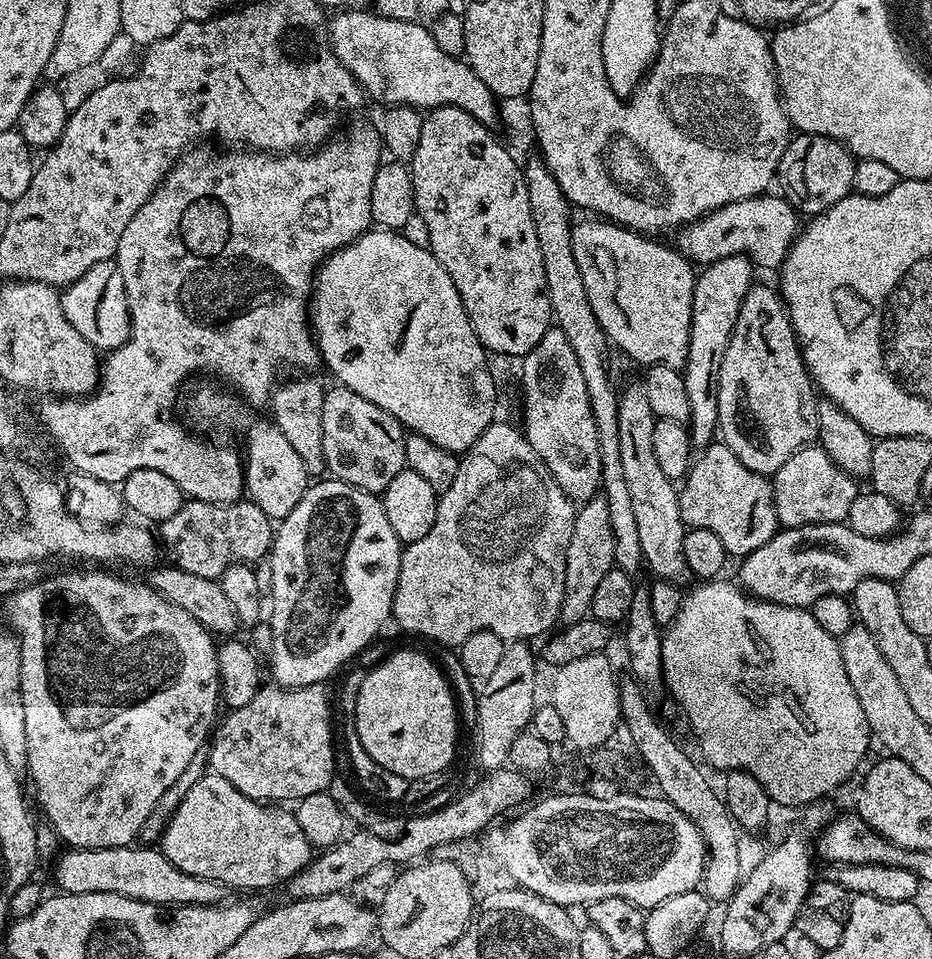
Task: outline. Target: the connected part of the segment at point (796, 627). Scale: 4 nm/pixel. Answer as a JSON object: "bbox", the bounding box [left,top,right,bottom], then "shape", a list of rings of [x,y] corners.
{"bbox":[662,578,870,809],"shape":[[[713,578],[701,583],[700,588],[689,591],[684,598],[680,612],[672,619],[672,623],[663,629],[662,635],[662,670],[664,671],[663,683],[668,684],[668,692],[676,699],[678,707],[684,711],[692,732],[696,735],[696,744],[700,747],[699,759],[709,769],[724,768],[723,770],[739,770],[749,772],[768,791],[768,797],[777,805],[785,804],[788,808],[803,809],[809,804],[814,804],[825,799],[827,792],[832,792],[843,780],[852,776],[852,771],[864,760],[868,752],[870,731],[866,715],[862,712],[862,705],[858,700],[850,679],[846,676],[846,669],[842,662],[842,650],[837,637],[826,634],[818,622],[814,622],[811,611],[807,608],[795,608],[782,604],[761,602],[755,596],[749,596],[743,588],[732,584],[725,578]]]}

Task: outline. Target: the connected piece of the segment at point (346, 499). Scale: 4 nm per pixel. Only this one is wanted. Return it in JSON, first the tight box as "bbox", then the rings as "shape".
{"bbox":[267,478,402,688],"shape":[[[327,478],[321,484],[313,483],[304,492],[303,498],[290,510],[285,520],[279,521],[272,538],[272,551],[267,557],[270,562],[270,574],[272,575],[272,616],[270,623],[273,630],[273,648],[270,653],[272,659],[272,676],[281,688],[305,688],[311,684],[324,684],[343,666],[347,660],[352,660],[376,635],[384,623],[389,623],[392,615],[392,599],[396,593],[398,582],[398,570],[400,569],[400,554],[402,545],[394,534],[390,522],[386,519],[383,499],[375,492],[367,492],[356,488],[335,478]]]}

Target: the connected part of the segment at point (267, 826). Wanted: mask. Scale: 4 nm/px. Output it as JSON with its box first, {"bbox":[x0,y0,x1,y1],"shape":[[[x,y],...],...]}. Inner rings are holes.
{"bbox":[158,774,314,888],"shape":[[[205,774],[200,781],[195,782],[194,786],[190,786],[185,797],[182,798],[181,804],[174,810],[172,816],[168,820],[168,824],[164,828],[163,836],[159,839],[158,844],[162,849],[166,858],[170,858],[170,862],[174,862],[174,866],[178,866],[178,870],[182,870],[186,874],[194,874],[198,878],[206,878],[207,880],[217,880],[219,884],[232,888],[272,888],[275,884],[280,886],[287,885],[288,879],[300,871],[314,859],[314,849],[310,841],[306,838],[306,834],[302,834],[302,826],[298,826],[295,815],[291,811],[283,812],[283,807],[269,806],[267,803],[251,800],[246,798],[246,794],[242,794],[238,790],[234,790],[234,786],[230,786],[230,782],[226,782],[226,778],[215,774]]]}

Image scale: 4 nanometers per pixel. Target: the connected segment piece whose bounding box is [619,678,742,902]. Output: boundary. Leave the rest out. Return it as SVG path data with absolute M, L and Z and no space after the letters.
M631 678L621 679L620 685L620 719L623 731L628 731L632 744L636 747L638 755L644 759L646 767L652 771L656 779L659 795L669 800L694 826L700 831L704 839L704 878L702 892L712 902L727 902L740 887L742 871L740 872L740 840L736 837L738 825L724 805L721 793L712 789L708 781L709 773L695 759L684 753L684 748L678 741L672 740L672 736L656 721L652 708L648 705L645 689L641 688Z

